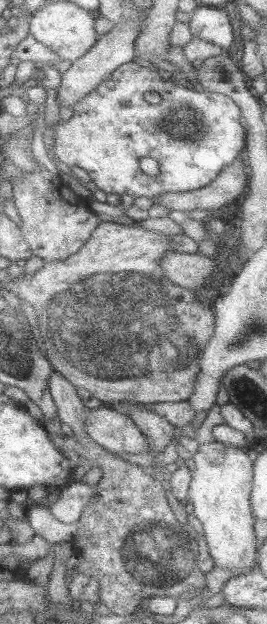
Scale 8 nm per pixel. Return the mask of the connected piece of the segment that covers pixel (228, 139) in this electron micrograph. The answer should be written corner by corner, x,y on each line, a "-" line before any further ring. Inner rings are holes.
134,61
114,71
107,81
79,101
73,111
72,118
59,124
55,132
59,164
66,169
80,165
92,177
93,186
107,195
130,194
156,201
169,193
195,192
213,184
222,176
225,168
233,165
239,156
245,156
247,152
248,127
241,123
244,113
235,98
202,89
200,84
191,89
173,81
165,81
157,70
143,67
-
147,91
157,91
163,101
160,104
147,102
-
143,157
152,157
160,164
160,177
145,174
141,169

